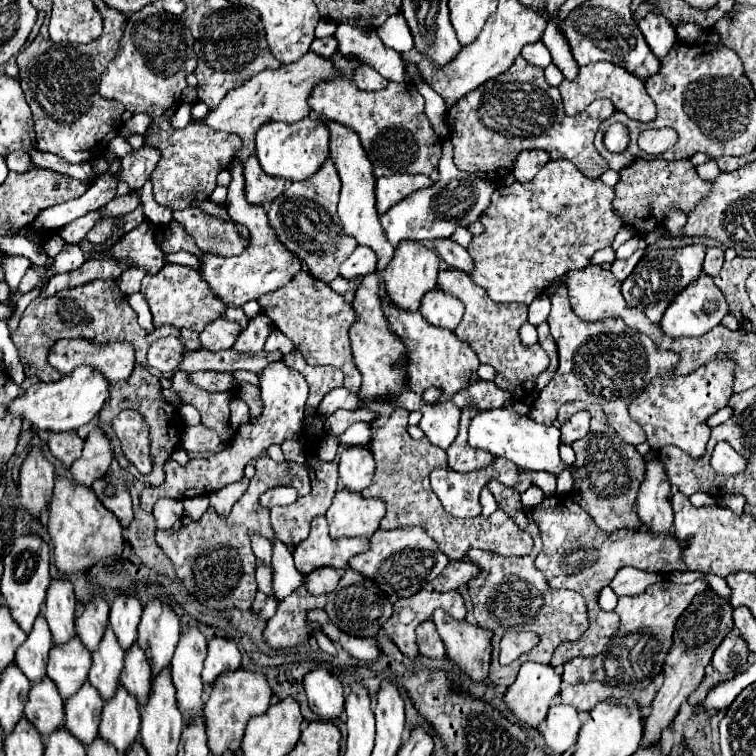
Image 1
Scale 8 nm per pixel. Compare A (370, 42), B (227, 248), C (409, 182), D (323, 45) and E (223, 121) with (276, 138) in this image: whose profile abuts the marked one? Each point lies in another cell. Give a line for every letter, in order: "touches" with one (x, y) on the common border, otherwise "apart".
A: apart
B: apart
C: apart
D: apart
E: touches (276, 121)

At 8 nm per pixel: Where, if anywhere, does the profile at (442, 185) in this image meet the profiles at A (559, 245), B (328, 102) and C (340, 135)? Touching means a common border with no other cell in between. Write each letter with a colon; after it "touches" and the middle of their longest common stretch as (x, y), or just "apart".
A: touches (490, 202)
B: touches (438, 163)
C: touches (384, 231)

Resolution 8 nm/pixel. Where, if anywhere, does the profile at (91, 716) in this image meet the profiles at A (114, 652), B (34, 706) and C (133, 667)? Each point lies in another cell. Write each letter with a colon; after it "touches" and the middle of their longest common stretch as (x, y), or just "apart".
A: touches (97, 689)
B: touches (64, 713)
C: apart

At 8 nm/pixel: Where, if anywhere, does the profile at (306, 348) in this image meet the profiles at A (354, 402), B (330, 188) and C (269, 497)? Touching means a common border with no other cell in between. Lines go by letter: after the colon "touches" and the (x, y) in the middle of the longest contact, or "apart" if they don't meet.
A: touches (349, 390)
B: touches (314, 277)
C: apart

